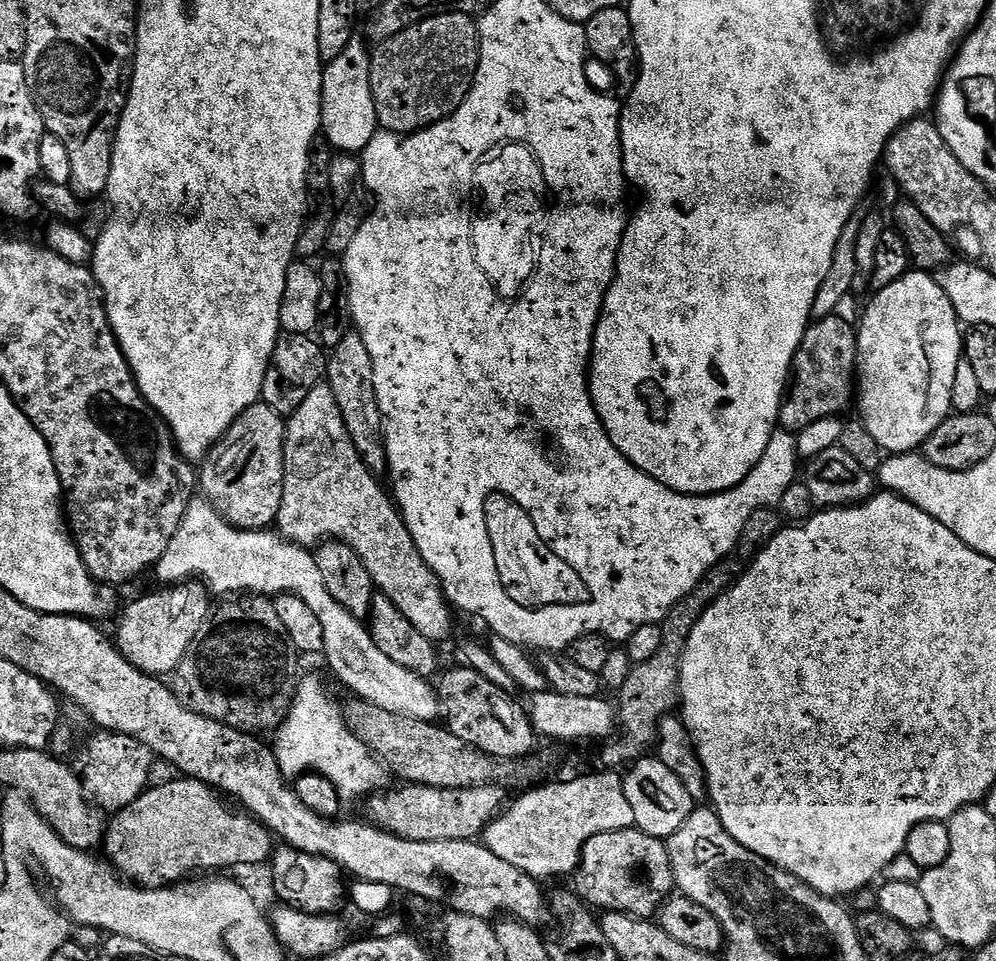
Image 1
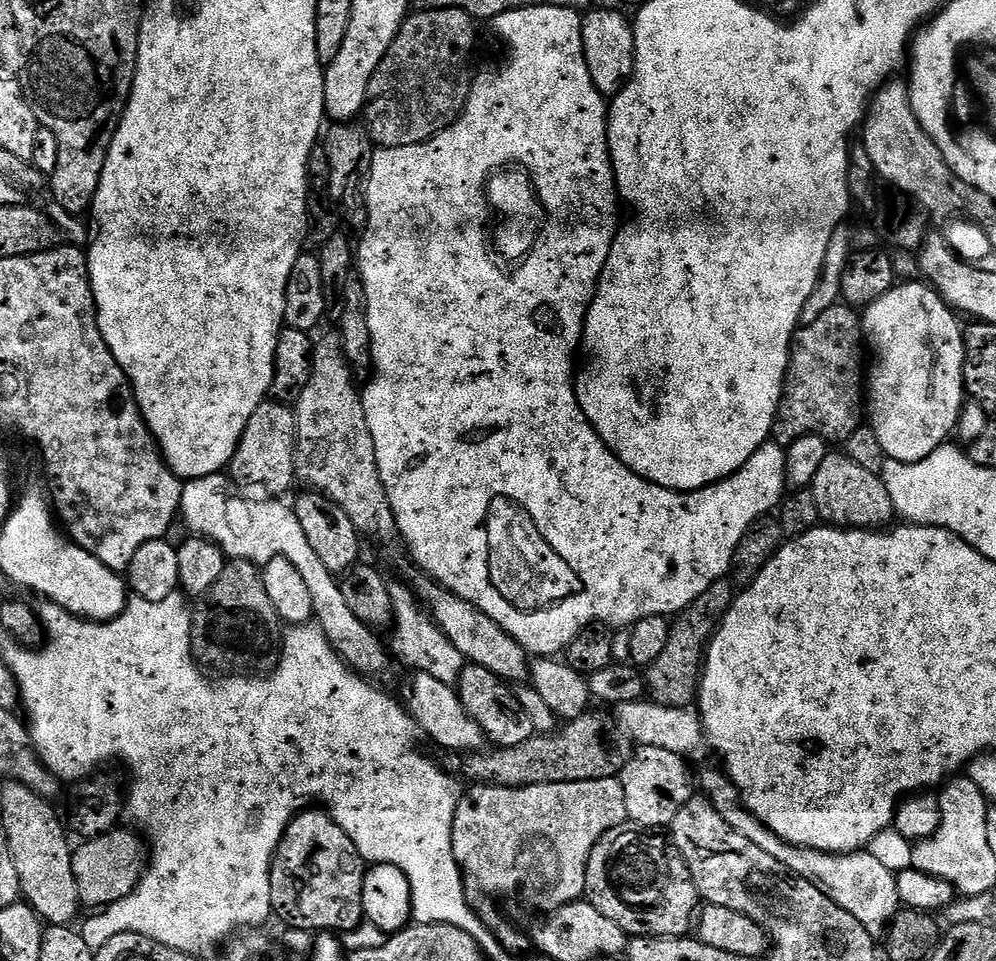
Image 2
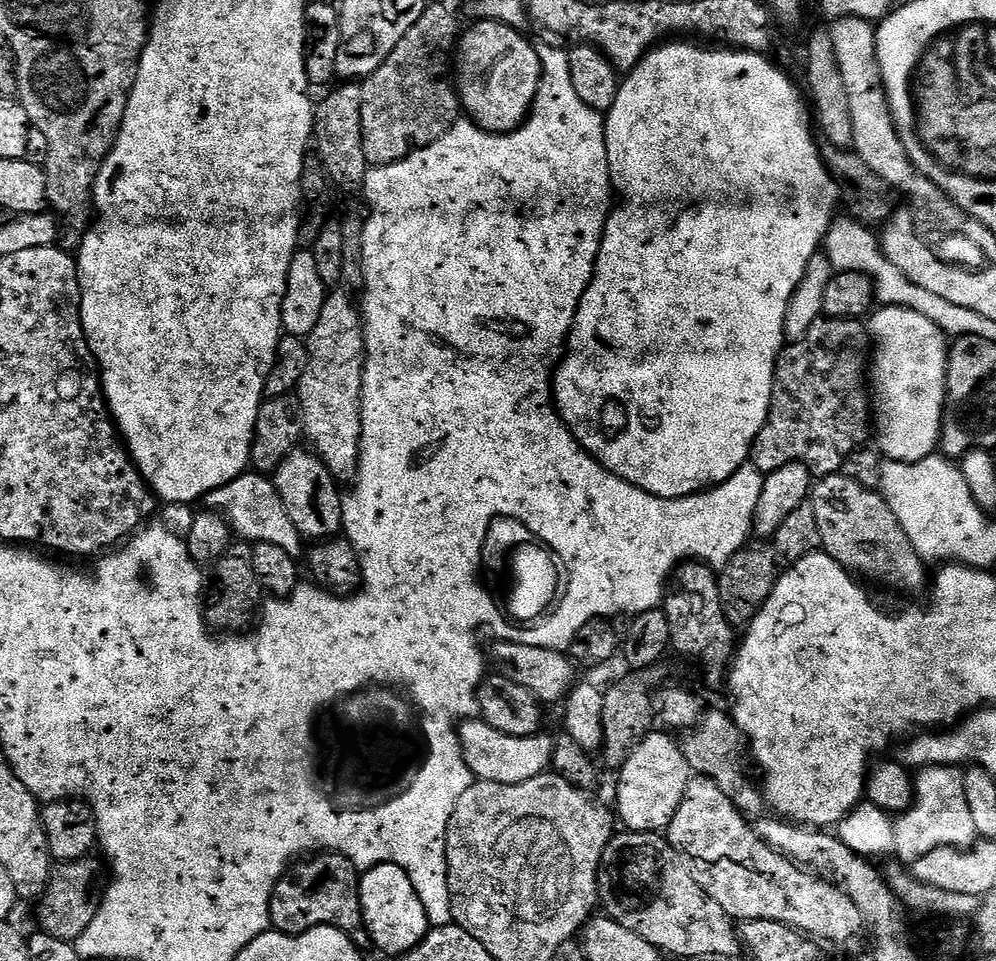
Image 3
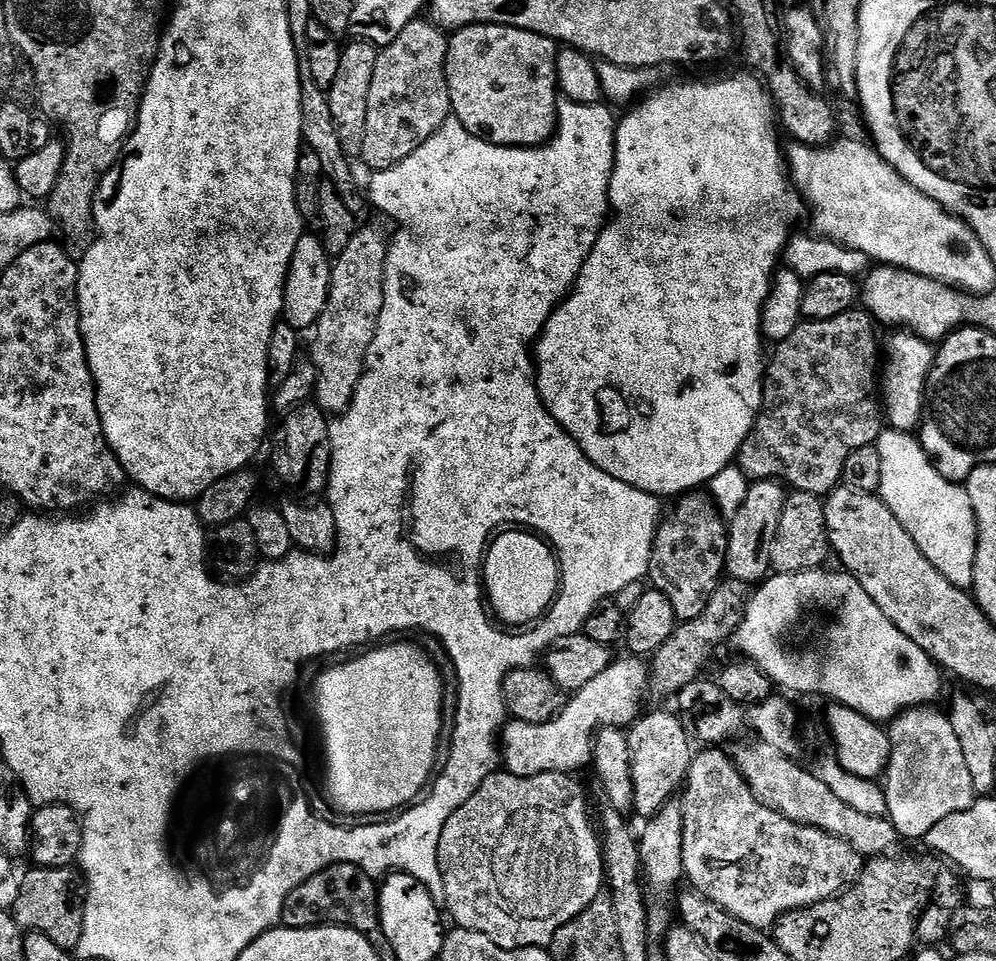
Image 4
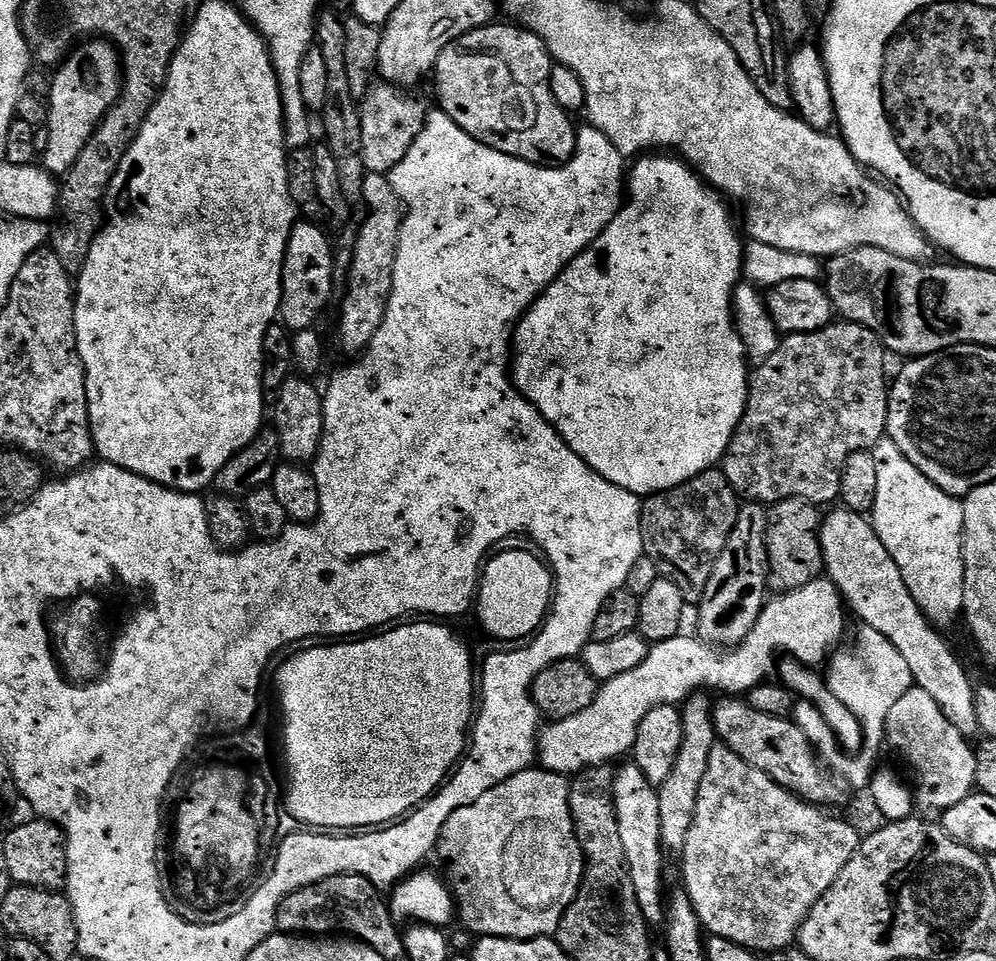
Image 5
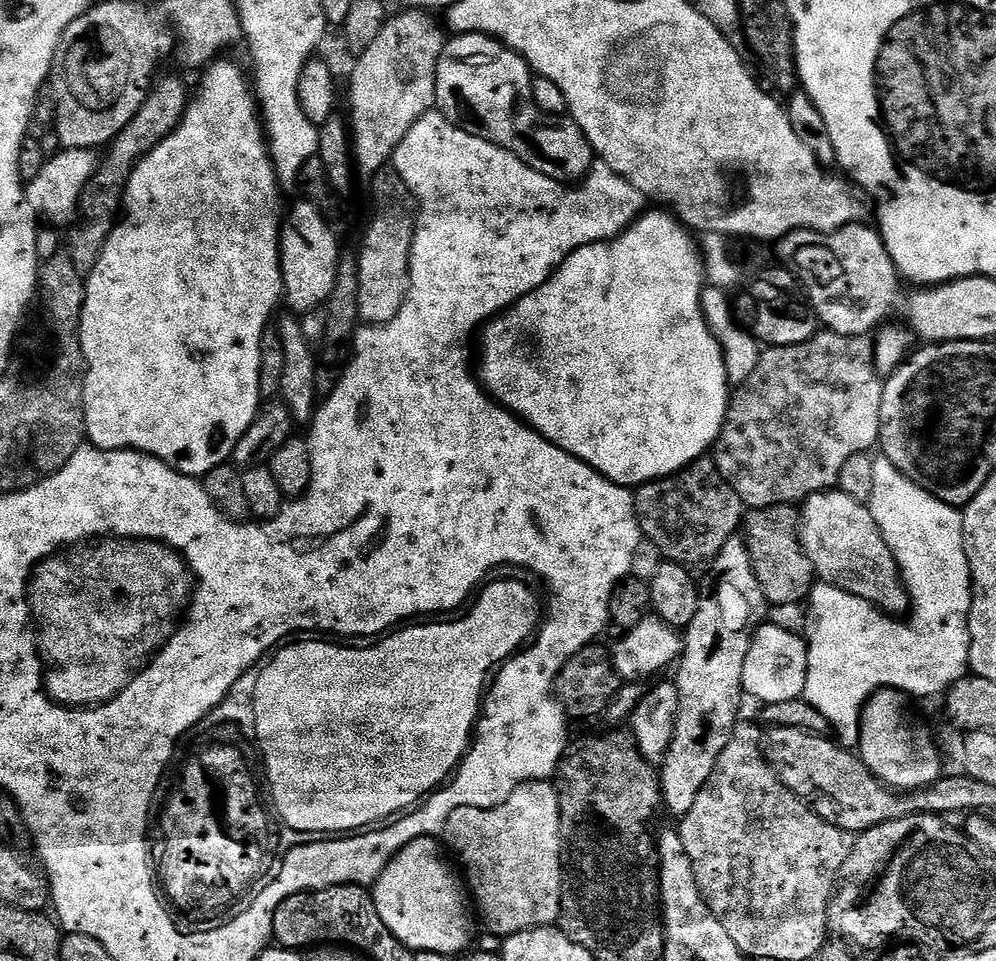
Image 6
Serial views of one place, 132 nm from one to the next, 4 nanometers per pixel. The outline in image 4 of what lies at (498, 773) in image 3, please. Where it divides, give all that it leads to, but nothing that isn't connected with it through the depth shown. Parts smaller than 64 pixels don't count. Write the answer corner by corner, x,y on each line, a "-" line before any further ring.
627,658
628,660
613,659
612,664
606,670
602,670
602,674
598,674
598,678
594,678
594,682
589,682
587,686
582,686
580,692
575,693
561,708
560,713
555,716
550,722
545,724
531,724
530,722
522,722
521,720
512,720
505,723
502,729
502,764
507,772
515,776
537,776
538,774
550,774
551,772
566,772
569,774
579,773
579,768
588,768
592,762
592,741
596,738
596,733
601,728
622,728
627,729
629,726
636,723
641,715
640,703
644,700
644,695
647,697
650,692
650,668
643,659

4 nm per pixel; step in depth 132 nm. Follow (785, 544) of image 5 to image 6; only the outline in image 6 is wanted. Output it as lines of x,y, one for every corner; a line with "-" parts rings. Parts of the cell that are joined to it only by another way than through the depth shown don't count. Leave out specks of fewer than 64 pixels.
779,504
769,508
754,508
742,521
744,543
748,545
750,562
762,586
762,594
769,605
800,604
808,599
813,584
818,577
806,550
800,541
799,507
791,504

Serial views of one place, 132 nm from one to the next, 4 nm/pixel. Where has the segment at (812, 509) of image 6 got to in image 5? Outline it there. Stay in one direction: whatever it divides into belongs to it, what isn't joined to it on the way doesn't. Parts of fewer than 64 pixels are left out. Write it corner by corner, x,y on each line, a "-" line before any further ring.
843,506
837,509
829,516
827,513
820,521
820,555
827,579
844,597
851,615
853,612
861,620
861,625
885,636
894,650
906,658
913,685
926,690
926,694
938,702
938,710
950,718
958,734
969,738
979,737
978,710
974,706
976,688
963,662
944,641
943,634
936,632
940,631
937,625
925,616
919,602
910,594
902,578
902,570
898,570
898,562
894,562
890,550
886,550
882,538
878,538
872,529
871,519

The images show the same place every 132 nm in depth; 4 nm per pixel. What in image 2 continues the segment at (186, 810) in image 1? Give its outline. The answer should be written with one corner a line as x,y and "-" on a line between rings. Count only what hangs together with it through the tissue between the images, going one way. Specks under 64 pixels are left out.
117,826
112,831
94,836
83,841
81,848
77,847
72,853
72,873
76,883
76,892
80,895
81,905
88,910
103,910
108,905
126,898
138,886
144,876
146,867
146,844
135,831
123,832
123,827

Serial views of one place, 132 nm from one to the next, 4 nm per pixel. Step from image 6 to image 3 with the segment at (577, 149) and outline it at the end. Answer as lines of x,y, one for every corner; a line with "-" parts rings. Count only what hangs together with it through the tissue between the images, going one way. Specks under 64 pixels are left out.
476,20
473,25
465,36
463,33
459,37
454,57
454,79
463,111
485,132
513,132
528,119
538,94
540,75
544,73
537,45
532,45
518,28
490,20

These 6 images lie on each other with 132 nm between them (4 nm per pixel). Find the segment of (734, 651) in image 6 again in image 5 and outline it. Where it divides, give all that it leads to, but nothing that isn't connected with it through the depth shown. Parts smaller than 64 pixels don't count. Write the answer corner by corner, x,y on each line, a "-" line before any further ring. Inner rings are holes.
745,503
734,522
734,530
728,535
718,562
714,562
714,574
706,582
706,590
698,605
700,611
700,632
707,643
727,650
741,644
754,630
760,612
764,609
768,586
768,508
763,504
-
704,694
688,697
682,708
684,718
684,737
682,750
678,750
678,762
670,770
670,778
658,785
658,815
662,818
662,842
669,853
683,853
686,846
686,834
694,826
694,810
698,806
698,790
706,774
706,765
710,762
710,750
718,742
716,727
712,721
713,701
708,701

